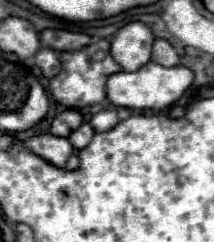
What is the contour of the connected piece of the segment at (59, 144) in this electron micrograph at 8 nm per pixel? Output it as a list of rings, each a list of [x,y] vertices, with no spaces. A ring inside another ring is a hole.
[[[40,134],[40,136],[32,136],[24,142],[24,146],[42,156],[44,160],[48,160],[50,164],[54,166],[60,166],[64,168],[66,166],[66,160],[68,156],[74,152],[72,144],[68,142],[68,138],[60,138],[60,136],[54,136],[54,134]]]

